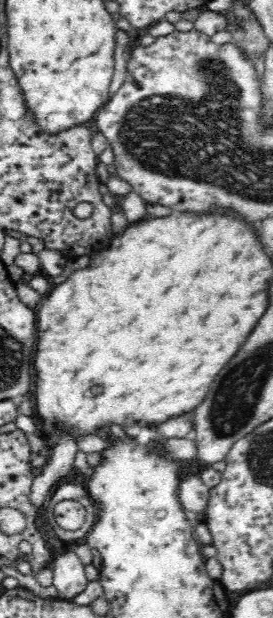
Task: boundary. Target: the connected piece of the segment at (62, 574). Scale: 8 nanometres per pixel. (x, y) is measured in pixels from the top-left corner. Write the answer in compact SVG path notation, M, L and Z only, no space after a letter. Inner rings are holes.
M67 552L52 561L52 585L56 587L57 598L73 602L73 599L83 593L88 584L84 571L85 565L75 552Z

